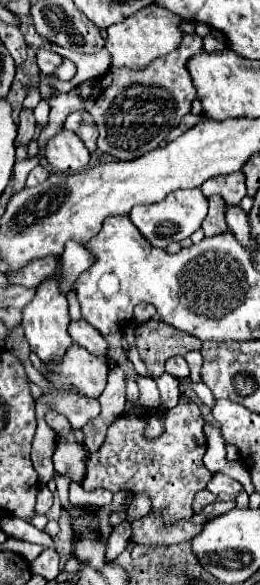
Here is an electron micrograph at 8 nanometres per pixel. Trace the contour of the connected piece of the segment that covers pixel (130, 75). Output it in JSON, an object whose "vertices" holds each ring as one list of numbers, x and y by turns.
{"vertices":[[184,34,182,42,174,52,152,60,152,64,148,64,144,70,110,66,110,70,102,78,96,78,92,82,92,90,86,96,86,100,80,92,80,86,74,86,66,94,54,90,48,100,48,124,44,126,38,144,44,144,52,134,56,134,64,126,68,114,76,110,86,110,96,120,100,132,96,142,100,152,110,154,118,160,136,160,144,156,146,152,158,148,164,136,182,122,182,116,190,112,192,100,196,98,196,88,186,70,186,62,200,52,202,38,198,34]]}

